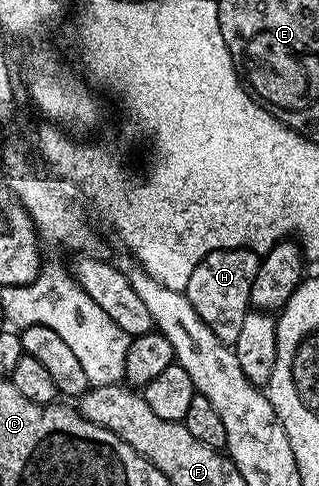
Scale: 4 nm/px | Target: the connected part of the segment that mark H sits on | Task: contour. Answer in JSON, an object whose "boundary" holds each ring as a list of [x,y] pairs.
{"boundary":[[[229,247],[223,251],[213,251],[192,269],[192,277],[188,277],[188,285],[184,293],[200,313],[200,321],[220,337],[220,341],[233,344],[236,337],[240,337],[240,328],[244,325],[244,317],[252,310],[250,306],[250,294],[252,293],[252,281],[256,277],[256,269],[260,262],[257,251],[251,251],[249,247]]]}

